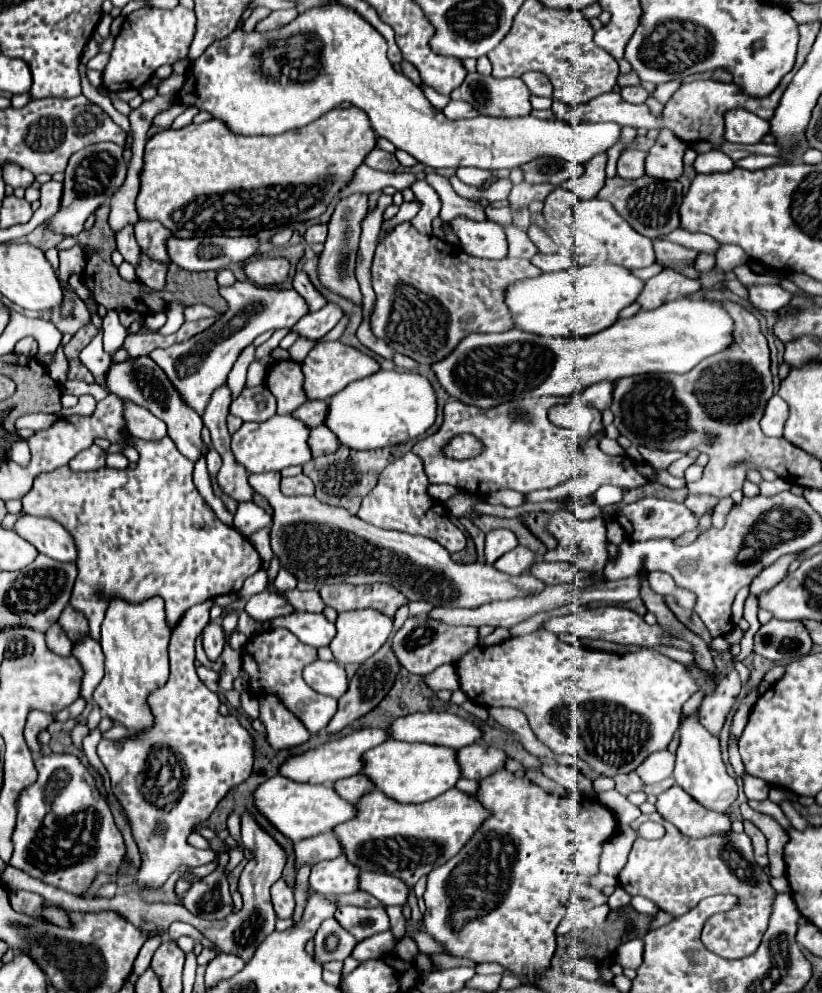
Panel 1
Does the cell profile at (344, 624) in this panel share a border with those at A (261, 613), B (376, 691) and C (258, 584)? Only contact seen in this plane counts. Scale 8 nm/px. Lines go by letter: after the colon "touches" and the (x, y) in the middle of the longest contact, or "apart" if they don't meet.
A: apart
B: touches (374, 653)
C: apart

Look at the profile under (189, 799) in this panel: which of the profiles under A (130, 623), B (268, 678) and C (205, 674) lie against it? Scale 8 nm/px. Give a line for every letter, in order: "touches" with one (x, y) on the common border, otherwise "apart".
A: touches (160, 687)
B: apart
C: touches (203, 682)

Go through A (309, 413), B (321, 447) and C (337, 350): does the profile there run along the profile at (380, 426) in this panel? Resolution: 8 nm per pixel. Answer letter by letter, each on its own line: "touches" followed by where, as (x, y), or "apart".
A: touches (327, 412)
B: touches (333, 433)
C: touches (351, 382)

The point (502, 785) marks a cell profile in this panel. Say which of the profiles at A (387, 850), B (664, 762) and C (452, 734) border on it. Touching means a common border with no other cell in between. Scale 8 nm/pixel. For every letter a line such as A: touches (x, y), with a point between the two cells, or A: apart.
A: touches (470, 837)
B: apart
C: apart

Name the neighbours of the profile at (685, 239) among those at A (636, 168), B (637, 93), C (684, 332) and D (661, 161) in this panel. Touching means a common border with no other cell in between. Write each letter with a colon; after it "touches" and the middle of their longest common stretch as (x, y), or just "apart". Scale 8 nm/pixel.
A: apart
B: apart
C: apart
D: apart

